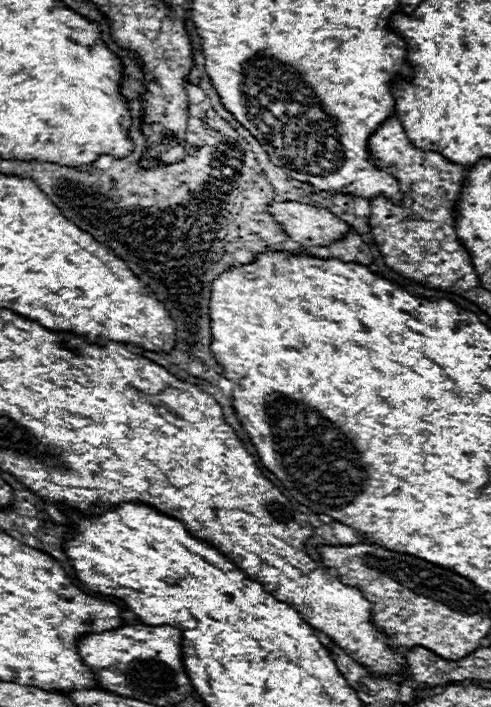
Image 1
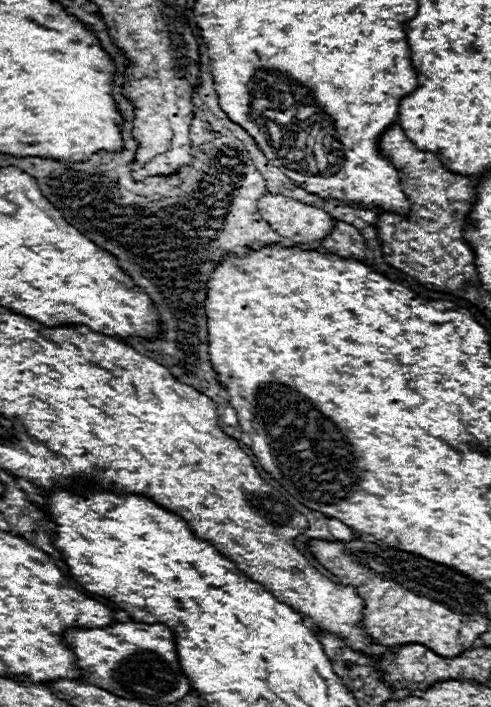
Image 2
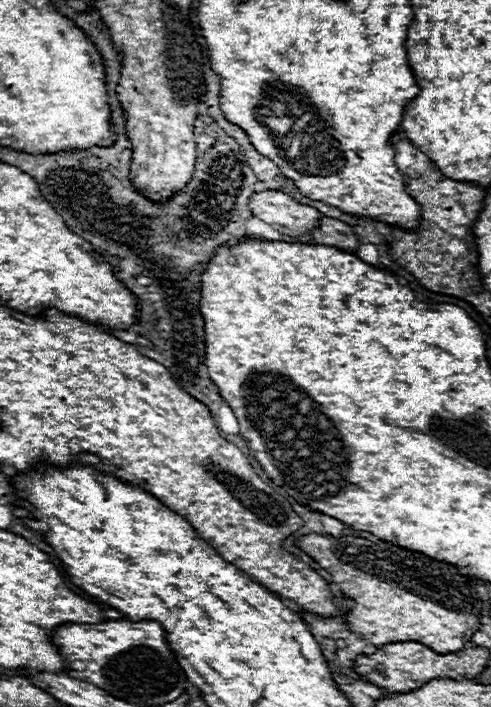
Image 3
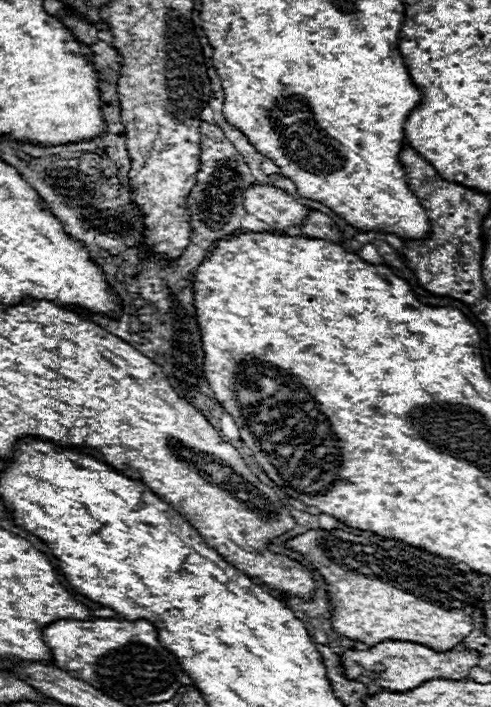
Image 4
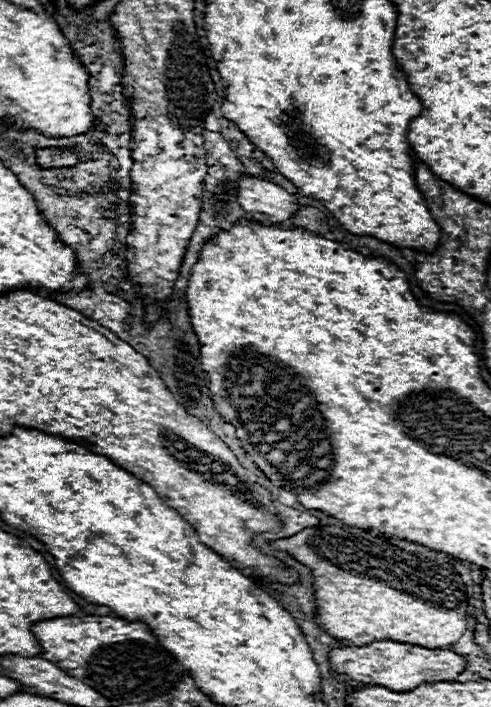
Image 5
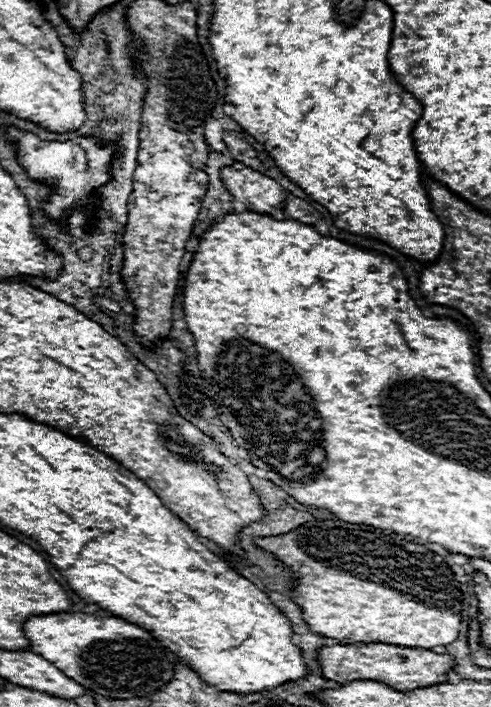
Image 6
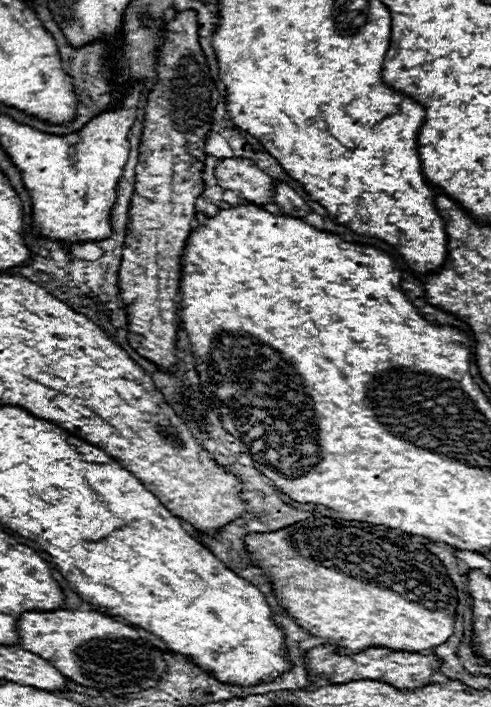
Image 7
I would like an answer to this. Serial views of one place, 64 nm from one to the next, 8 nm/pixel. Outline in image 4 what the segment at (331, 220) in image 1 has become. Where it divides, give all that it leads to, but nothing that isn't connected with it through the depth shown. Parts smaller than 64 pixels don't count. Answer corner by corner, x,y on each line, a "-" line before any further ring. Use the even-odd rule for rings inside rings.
252,186
244,196
246,212
258,220
274,226
276,230
298,228
306,220
310,208
296,202
284,190
274,186

